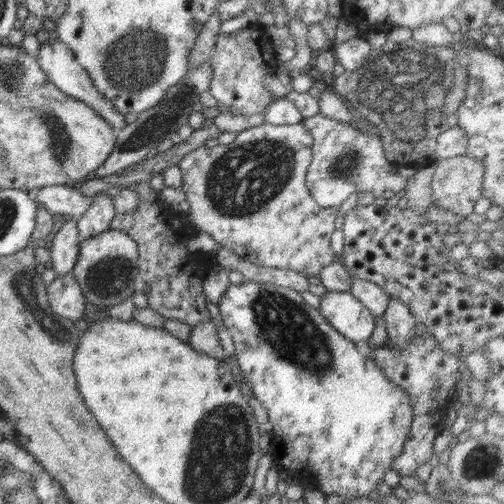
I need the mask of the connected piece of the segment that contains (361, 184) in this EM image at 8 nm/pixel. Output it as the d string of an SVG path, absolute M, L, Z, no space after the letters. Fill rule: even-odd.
M320 114L302 123L312 134L314 144L305 183L321 208L339 208L353 192L369 192L374 198L392 198L407 185L406 177L391 171L395 164L387 159L380 136L367 126L355 127Z

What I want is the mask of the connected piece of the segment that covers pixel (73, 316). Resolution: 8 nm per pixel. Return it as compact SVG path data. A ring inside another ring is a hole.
M72 271L62 276L56 275L47 287L47 301L56 314L72 321L82 318L88 304Z

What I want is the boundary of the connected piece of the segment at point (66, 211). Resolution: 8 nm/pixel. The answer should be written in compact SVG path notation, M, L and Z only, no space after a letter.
M46 185L28 192L34 203L44 207L50 215L70 215L80 218L90 210L96 198L82 195L78 187L66 185Z

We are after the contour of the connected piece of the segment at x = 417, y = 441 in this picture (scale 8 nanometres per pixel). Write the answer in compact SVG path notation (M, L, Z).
M430 333L414 336L413 342L406 348L396 348L388 340L384 346L370 350L368 356L381 368L388 380L397 384L410 397L413 408L412 424L404 441L403 451L392 461L391 468L401 477L414 476L420 465L435 460L433 442L440 430L434 428L440 424L442 418L440 409L449 408L448 396L454 392L457 380L460 379L460 357L444 352Z

